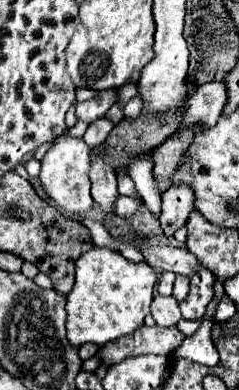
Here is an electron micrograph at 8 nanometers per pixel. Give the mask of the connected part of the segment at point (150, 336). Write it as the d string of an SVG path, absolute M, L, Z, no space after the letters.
M141 326L133 334L129 334L125 338L117 338L117 340L101 346L101 350L97 354L103 358L105 364L115 364L129 356L139 356L139 354L167 356L183 340L185 340L185 336L177 330L177 326L171 326L171 328Z

